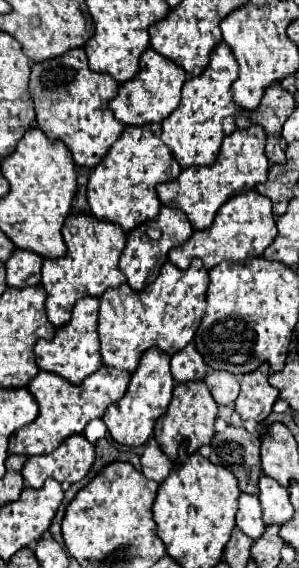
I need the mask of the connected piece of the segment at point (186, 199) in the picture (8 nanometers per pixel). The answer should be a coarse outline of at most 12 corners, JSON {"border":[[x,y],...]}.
{"border":[[260,125],[224,137],[212,165],[158,185],[196,231],[222,203],[266,181]]}

